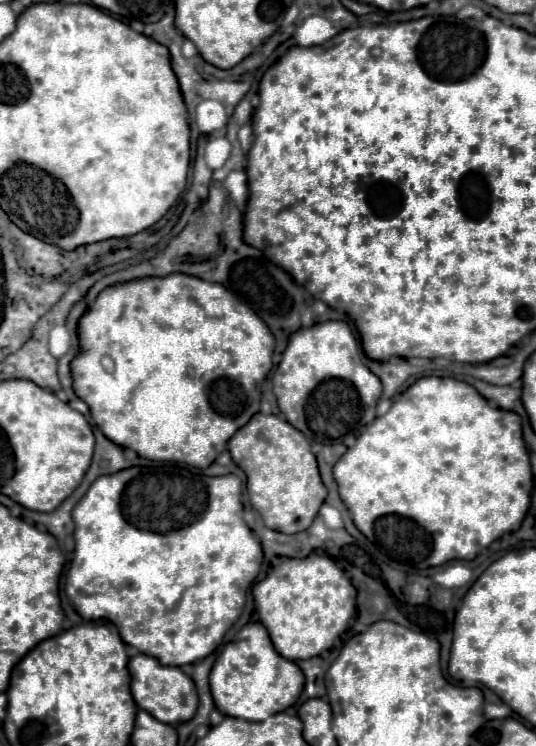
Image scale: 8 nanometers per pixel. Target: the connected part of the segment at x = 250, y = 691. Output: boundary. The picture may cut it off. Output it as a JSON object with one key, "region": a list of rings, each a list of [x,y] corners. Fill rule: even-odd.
{"region":[[[256,622],[246,624],[234,636],[234,640],[224,646],[210,672],[210,688],[214,704],[224,716],[262,722],[278,712],[284,712],[298,700],[304,688],[304,674],[296,666],[296,662],[280,658],[280,654],[276,654],[268,632],[260,622]]]}

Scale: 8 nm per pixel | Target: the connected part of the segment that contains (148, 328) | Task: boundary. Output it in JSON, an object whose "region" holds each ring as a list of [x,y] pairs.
{"region":[[[180,272],[168,274],[164,278],[152,276],[152,278],[138,278],[130,282],[118,282],[104,288],[78,322],[78,342],[80,342],[80,352],[70,362],[74,392],[78,398],[82,398],[88,404],[90,414],[96,426],[102,430],[102,434],[110,442],[122,448],[132,448],[142,458],[156,460],[156,462],[184,462],[194,468],[208,468],[216,460],[216,456],[226,450],[228,440],[236,434],[236,430],[240,430],[258,412],[260,408],[258,386],[268,376],[272,368],[272,354],[274,354],[274,334],[250,306],[244,306],[244,302],[240,302],[222,284],[212,284],[202,278],[180,274]]]}

